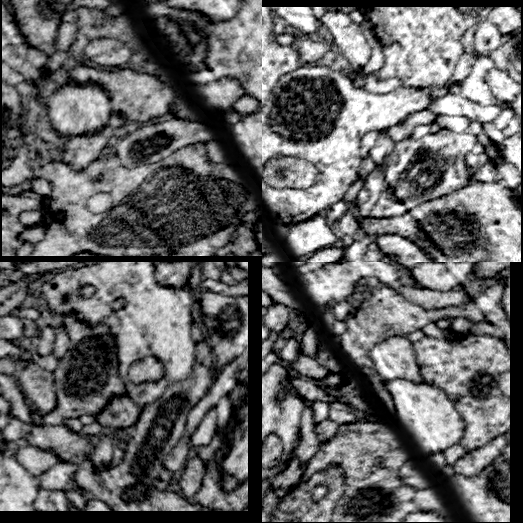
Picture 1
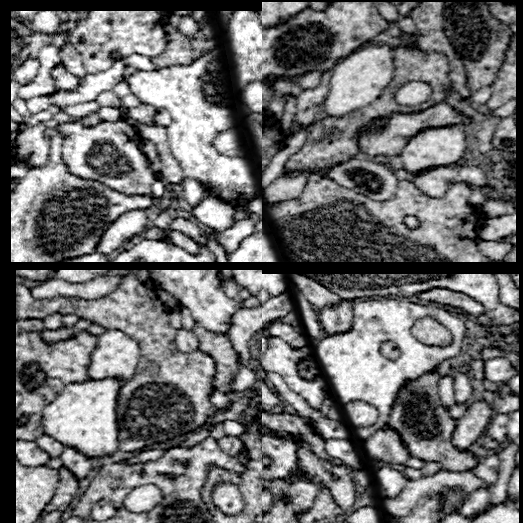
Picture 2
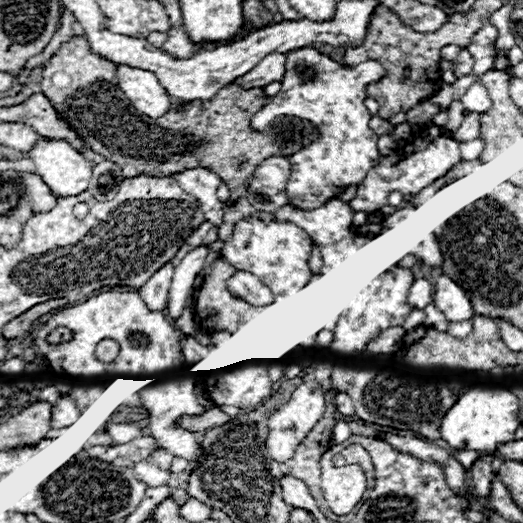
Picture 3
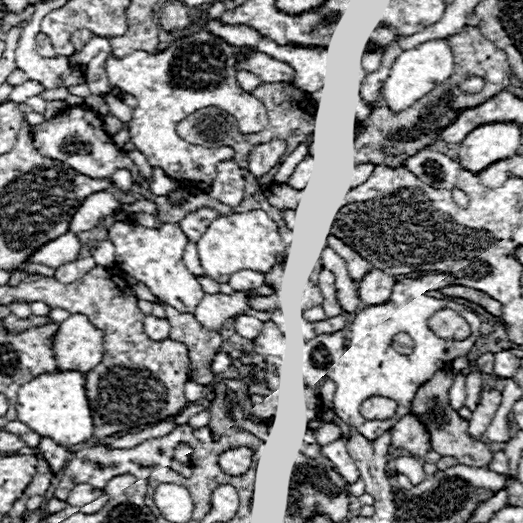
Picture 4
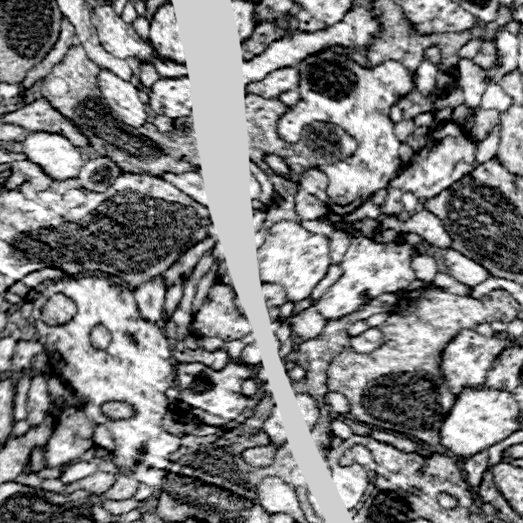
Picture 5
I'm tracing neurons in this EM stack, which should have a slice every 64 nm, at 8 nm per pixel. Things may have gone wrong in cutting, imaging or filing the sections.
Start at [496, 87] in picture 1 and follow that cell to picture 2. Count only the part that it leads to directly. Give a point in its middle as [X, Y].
[25, 73]

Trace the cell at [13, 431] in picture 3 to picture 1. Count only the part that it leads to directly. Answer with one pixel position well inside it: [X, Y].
[88, 375]

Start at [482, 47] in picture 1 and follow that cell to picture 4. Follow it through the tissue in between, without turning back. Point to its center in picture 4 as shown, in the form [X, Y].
[15, 3]

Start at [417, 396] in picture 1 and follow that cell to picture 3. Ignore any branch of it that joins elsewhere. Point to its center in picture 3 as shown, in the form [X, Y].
[488, 416]

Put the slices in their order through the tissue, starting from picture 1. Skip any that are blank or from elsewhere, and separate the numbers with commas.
1, 2, 4, 5, 3

